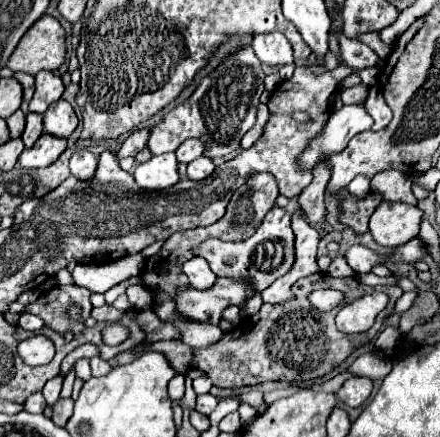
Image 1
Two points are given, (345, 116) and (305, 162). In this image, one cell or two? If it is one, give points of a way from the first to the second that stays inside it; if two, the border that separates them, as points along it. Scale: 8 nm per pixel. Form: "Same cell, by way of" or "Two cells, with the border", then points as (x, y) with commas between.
Same cell, by way of (329, 141)

